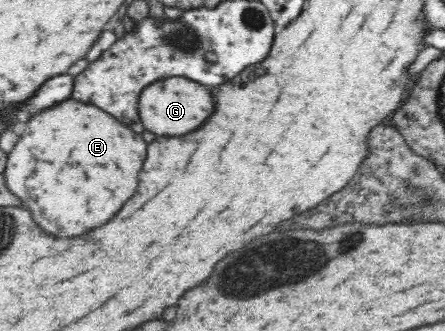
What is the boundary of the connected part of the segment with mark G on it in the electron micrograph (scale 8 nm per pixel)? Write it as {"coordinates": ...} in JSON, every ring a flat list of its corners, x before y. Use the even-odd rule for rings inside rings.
{"coordinates":[[184,77,159,80,144,88,138,98,138,115,143,126,157,136,181,136,199,128,213,112,211,90]]}

